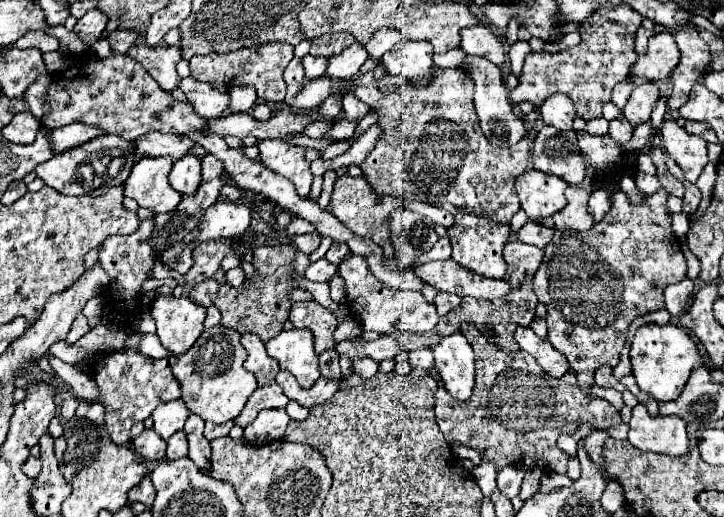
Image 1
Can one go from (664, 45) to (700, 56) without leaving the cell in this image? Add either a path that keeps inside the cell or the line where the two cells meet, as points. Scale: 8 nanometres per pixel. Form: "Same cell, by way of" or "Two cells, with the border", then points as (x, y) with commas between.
Two cells, with the border (671, 76), (673, 70), (677, 67), (677, 64), (680, 60), (680, 52), (678, 46), (676, 45), (672, 30)

